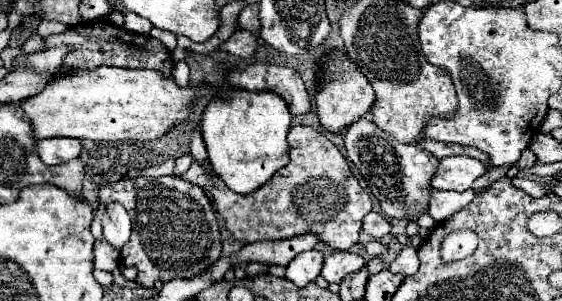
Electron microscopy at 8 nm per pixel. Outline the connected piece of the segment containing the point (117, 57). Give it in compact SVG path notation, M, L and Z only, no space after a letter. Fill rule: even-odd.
M99 18L93 22L81 22L75 26L69 26L61 34L51 34L43 38L45 50L55 46L69 46L71 50L63 58L63 64L71 68L97 68L97 66L121 66L121 68L149 68L157 70L163 76L171 76L171 70L175 66L171 52L155 38L127 32L125 28L115 26L107 18Z

